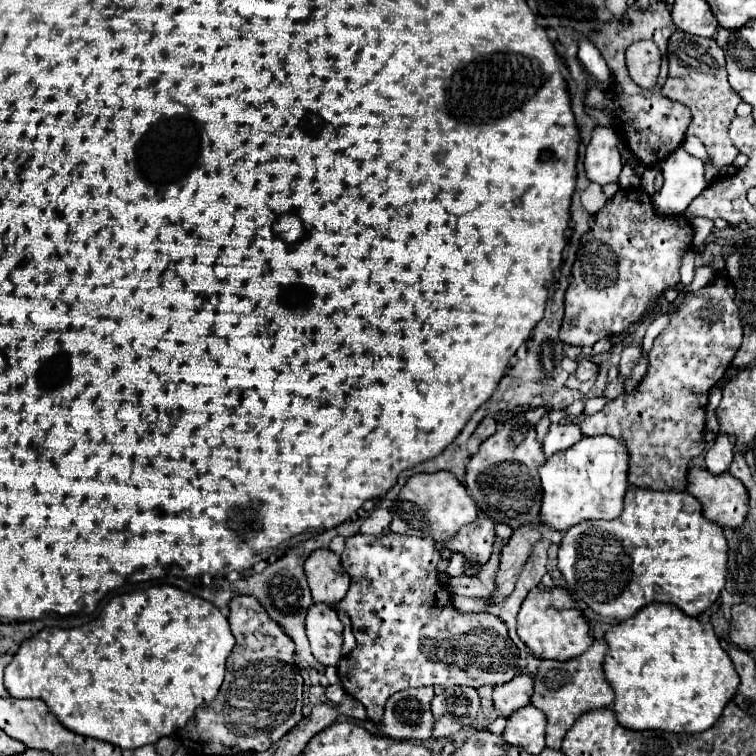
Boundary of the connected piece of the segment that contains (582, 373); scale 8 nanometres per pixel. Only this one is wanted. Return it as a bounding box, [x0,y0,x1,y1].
[575,359,599,381]

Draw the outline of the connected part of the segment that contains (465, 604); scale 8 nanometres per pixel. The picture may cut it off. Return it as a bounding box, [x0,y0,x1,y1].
[451,597,493,613]

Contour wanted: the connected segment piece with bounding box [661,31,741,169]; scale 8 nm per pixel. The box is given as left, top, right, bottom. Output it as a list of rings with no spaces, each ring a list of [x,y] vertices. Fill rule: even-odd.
[[[675,31],[675,35],[669,41],[669,77],[661,93],[691,109],[693,121],[687,129],[687,135],[699,137],[713,161],[713,167],[721,169],[731,165],[737,155],[737,149],[731,145],[727,129],[731,125],[731,119],[735,117],[735,107],[741,103],[741,97],[731,89],[727,81],[725,57],[715,39]]]

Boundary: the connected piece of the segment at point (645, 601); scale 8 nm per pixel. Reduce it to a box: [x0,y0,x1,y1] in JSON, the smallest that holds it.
[559,487,727,621]

